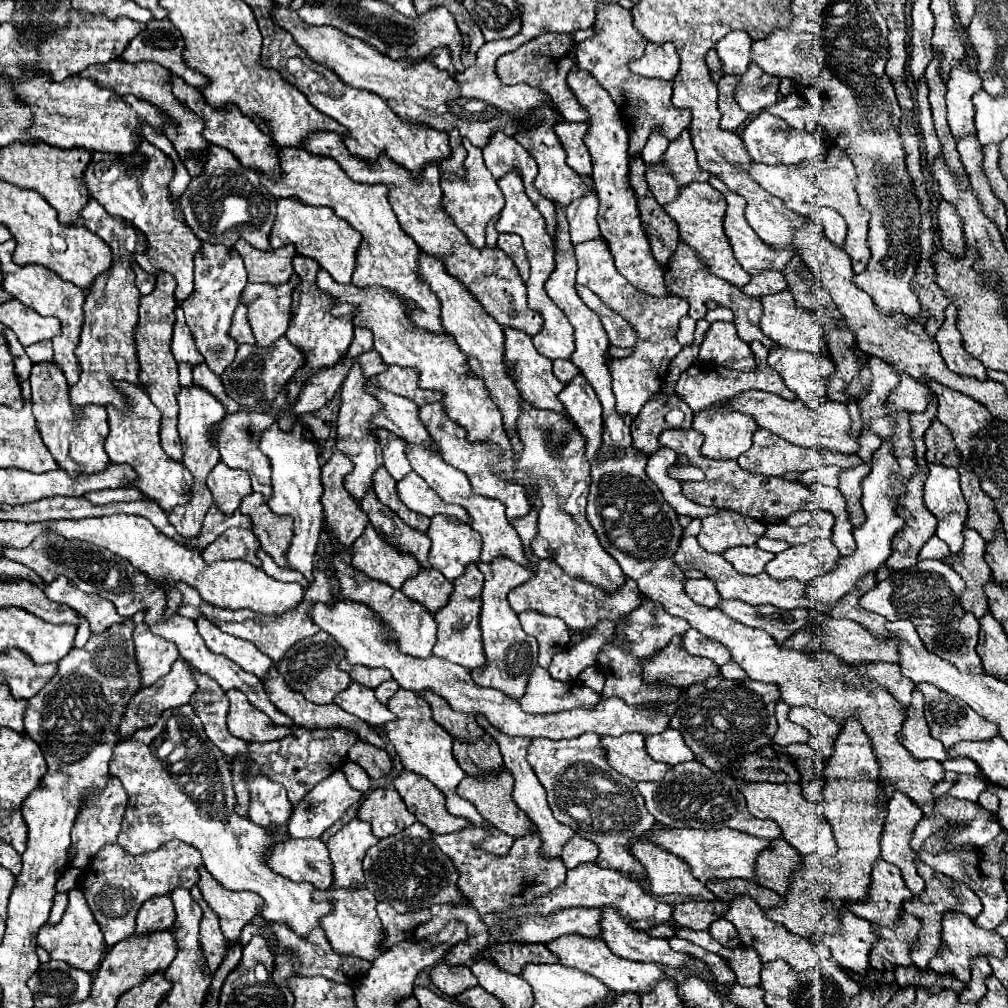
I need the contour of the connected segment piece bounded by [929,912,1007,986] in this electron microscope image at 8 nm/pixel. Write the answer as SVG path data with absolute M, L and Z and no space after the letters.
M949 912L949 916L945 916L943 922L943 948L941 948L941 956L935 956L933 962L929 962L931 970L935 970L939 976L947 976L951 974L953 978L961 980L965 986L969 984L971 978L971 960L977 956L997 956L997 958L1005 958L1005 940L1001 940L1001 936L997 936L997 932L985 932L983 928L977 928L973 920L969 920L969 916L961 916L957 912Z

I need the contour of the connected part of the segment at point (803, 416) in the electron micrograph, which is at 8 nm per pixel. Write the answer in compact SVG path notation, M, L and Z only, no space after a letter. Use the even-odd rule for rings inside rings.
M751 390L743 396L737 396L729 400L729 404L739 410L755 416L757 424L761 428L767 428L775 432L777 436L791 440L791 444L807 446L807 448L831 448L845 454L857 454L859 452L859 438L851 434L851 416L847 410L847 404L841 402L825 402L817 410L811 410L809 406L801 404L799 400L783 400L781 396L775 396L771 392L759 392Z

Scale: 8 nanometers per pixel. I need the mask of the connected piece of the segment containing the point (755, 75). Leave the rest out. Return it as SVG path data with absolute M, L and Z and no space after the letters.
M753 62L741 76L741 86L735 94L735 100L749 114L761 112L779 100L779 82L781 80L777 76L767 74Z

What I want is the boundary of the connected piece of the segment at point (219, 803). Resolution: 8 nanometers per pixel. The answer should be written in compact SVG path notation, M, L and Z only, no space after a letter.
M189 704L165 710L159 722L137 730L129 740L113 750L109 772L113 778L121 780L129 796L117 844L125 850L125 854L143 854L157 850L169 840L183 840L203 854L205 868L227 890L249 890L259 894L265 900L263 918L267 922L283 922L295 934L307 938L313 928L321 926L321 916L327 916L333 910L333 902L315 902L315 886L309 882L297 884L277 876L275 872L269 872L263 862L263 852L271 846L271 838L263 834L263 828L253 824L249 818L235 814L229 764L225 762L223 752L207 739L208 754L211 757L209 762L193 766L189 764L183 772L171 772L169 766L157 758L157 748L161 746L161 738L165 738L165 726L171 716L187 722L187 730L203 730L202 722L194 713Z

